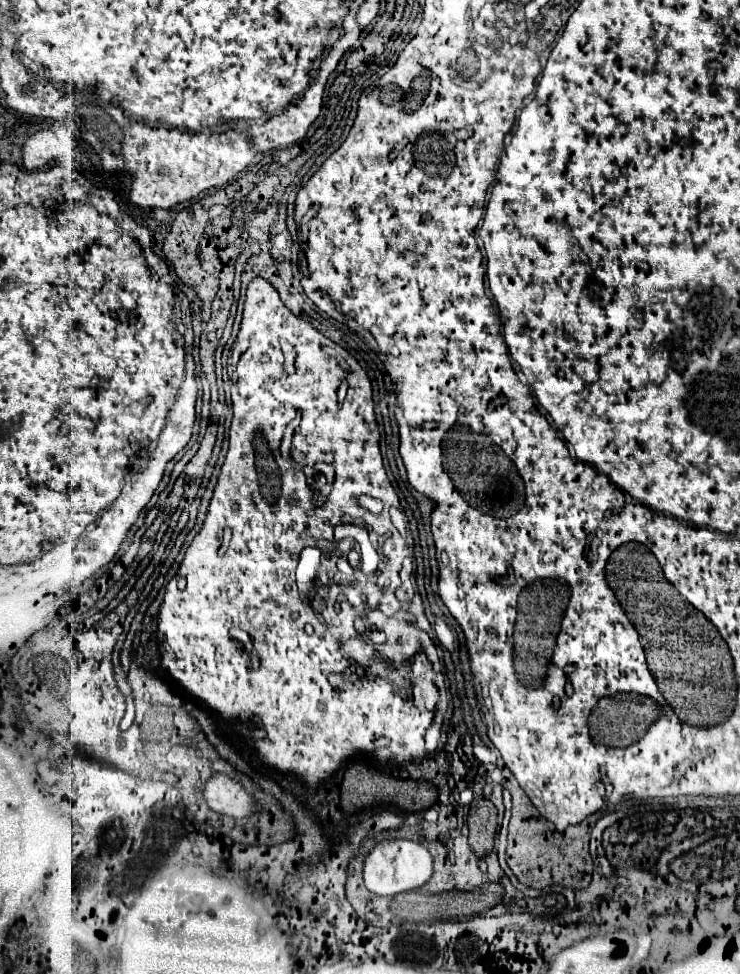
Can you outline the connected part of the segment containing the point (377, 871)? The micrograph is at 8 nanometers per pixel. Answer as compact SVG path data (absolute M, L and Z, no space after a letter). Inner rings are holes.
M392 839L392 841L384 841L374 845L366 857L364 857L364 885L370 893L376 895L396 895L396 893L404 893L404 891L416 891L420 889L432 875L432 855L430 851L416 841L408 841L408 839Z

